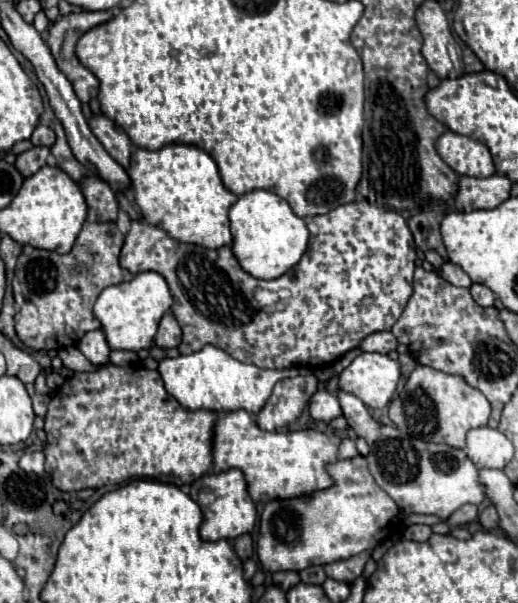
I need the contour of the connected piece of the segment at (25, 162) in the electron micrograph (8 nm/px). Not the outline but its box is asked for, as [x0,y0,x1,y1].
[16,147,50,177]

